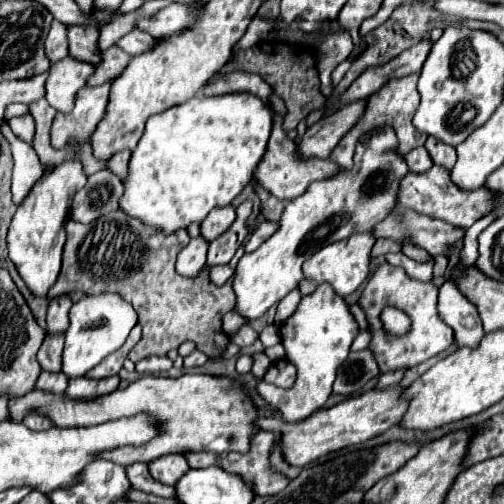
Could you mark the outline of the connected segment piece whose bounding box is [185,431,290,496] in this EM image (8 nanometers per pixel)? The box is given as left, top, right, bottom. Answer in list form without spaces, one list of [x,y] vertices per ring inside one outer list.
[[[261,431],[257,433],[257,439],[253,439],[253,451],[249,455],[209,455],[209,453],[197,453],[197,455],[185,455],[189,465],[193,469],[209,467],[209,465],[221,465],[225,471],[237,471],[253,487],[258,496],[272,496],[287,487],[290,480],[275,472],[271,467],[269,455],[275,441],[275,433]]]

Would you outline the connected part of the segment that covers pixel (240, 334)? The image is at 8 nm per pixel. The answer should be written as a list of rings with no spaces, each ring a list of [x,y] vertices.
[[[249,324],[244,325],[234,335],[229,336],[230,342],[235,343],[240,348],[253,344],[259,338],[259,333],[249,326]]]

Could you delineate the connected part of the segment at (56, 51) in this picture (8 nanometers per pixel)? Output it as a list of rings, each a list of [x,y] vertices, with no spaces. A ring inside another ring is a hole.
[[[55,21],[51,25],[51,31],[47,35],[47,41],[45,41],[45,53],[47,57],[55,63],[57,59],[63,59],[65,55],[69,55],[69,39],[67,39],[67,25]]]

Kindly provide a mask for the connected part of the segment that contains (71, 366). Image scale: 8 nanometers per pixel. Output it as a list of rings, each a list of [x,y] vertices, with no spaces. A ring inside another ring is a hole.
[[[103,293],[103,295],[87,295],[73,303],[69,311],[71,325],[65,331],[65,351],[63,351],[63,373],[67,377],[83,377],[89,369],[99,365],[109,353],[117,351],[129,331],[137,323],[135,309],[123,301],[115,293]]]

